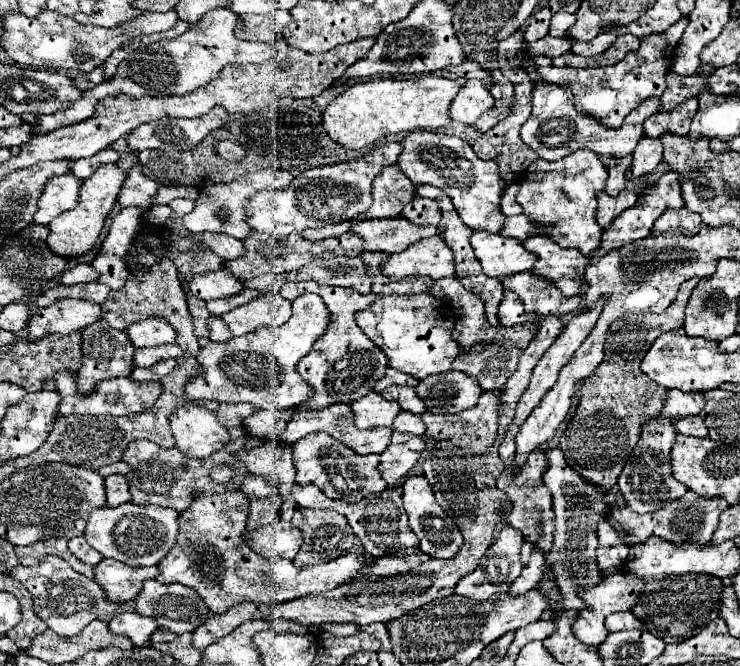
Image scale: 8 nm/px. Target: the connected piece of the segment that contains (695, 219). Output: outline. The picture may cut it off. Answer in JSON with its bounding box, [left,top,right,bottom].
[653,209,701,235]

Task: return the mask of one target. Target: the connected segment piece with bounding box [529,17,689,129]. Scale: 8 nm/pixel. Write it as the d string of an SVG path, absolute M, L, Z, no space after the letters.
M679 19L669 31L665 33L665 39L645 39L641 43L639 51L627 53L623 61L611 65L611 67L593 67L593 69L573 69L573 67L555 67L551 65L551 59L547 57L531 57L529 61L535 65L539 73L539 81L543 83L555 83L555 85L565 85L573 91L575 99L575 109L579 113L585 113L593 119L597 119L601 125L609 129L617 129L623 125L623 119L645 99L651 97L661 97L665 91L665 75L673 63L675 49L679 45L679 39L687 27L689 19Z

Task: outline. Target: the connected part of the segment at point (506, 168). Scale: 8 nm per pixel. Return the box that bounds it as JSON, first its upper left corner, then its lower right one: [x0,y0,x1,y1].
[473,79,537,187]

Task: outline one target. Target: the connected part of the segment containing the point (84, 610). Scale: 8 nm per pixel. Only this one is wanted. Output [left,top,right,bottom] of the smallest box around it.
[11,555,121,637]

